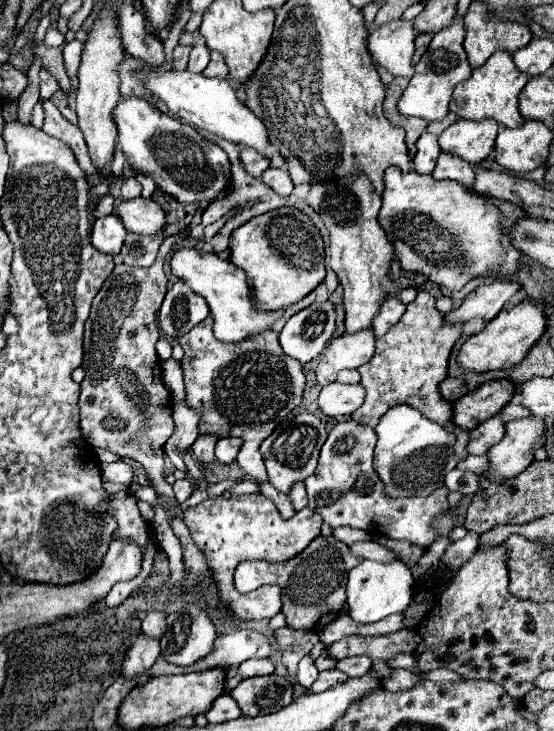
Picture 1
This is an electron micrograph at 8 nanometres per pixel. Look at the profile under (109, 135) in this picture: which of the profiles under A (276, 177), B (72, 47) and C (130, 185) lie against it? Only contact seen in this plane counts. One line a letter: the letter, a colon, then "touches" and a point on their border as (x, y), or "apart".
A: apart
B: touches (80, 61)
C: apart

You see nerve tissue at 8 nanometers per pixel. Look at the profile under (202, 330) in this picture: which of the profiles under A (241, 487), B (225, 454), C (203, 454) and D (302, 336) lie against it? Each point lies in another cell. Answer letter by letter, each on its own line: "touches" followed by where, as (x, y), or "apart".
A: touches (251, 479)
B: touches (236, 437)
C: touches (209, 434)
D: touches (286, 353)

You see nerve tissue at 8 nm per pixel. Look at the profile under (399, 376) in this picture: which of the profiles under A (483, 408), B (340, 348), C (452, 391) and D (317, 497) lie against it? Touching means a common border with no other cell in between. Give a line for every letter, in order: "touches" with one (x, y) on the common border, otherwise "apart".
A: touches (451, 414)
B: touches (371, 357)
C: touches (440, 392)
D: touches (362, 422)

